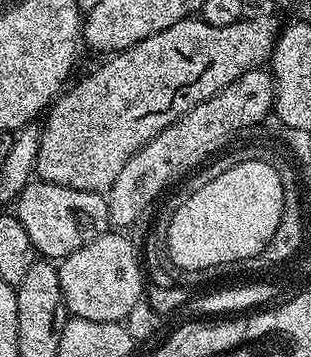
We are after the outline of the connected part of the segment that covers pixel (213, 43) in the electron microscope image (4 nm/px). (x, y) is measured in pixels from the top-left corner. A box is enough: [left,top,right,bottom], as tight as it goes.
[37,17,280,189]

